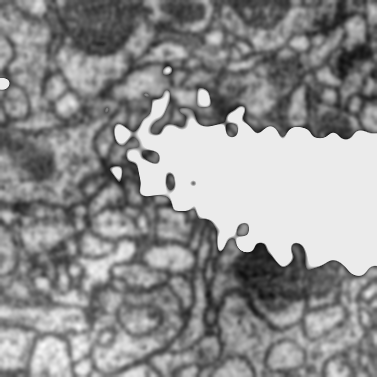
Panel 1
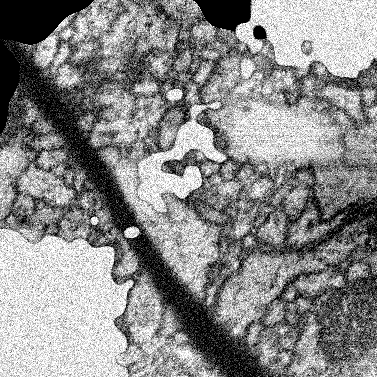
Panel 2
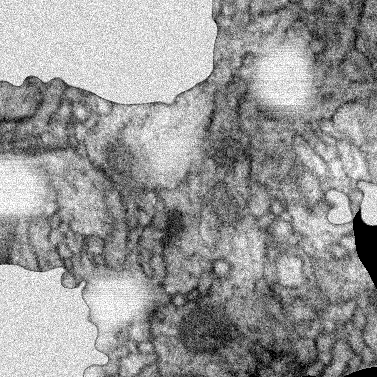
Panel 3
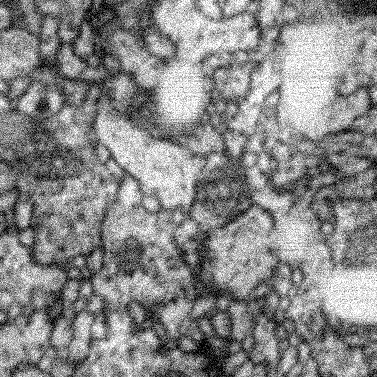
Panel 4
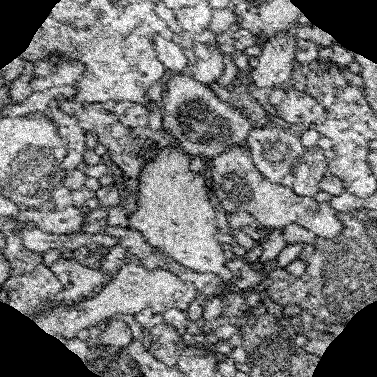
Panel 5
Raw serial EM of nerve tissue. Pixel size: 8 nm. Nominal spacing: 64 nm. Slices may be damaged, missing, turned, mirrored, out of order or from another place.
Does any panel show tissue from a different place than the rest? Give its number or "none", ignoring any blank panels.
1

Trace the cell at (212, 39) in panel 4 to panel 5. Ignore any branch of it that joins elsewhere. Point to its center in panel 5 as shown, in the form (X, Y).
(23, 156)

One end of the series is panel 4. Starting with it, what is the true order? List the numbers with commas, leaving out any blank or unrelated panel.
4, 3, 2, 5

